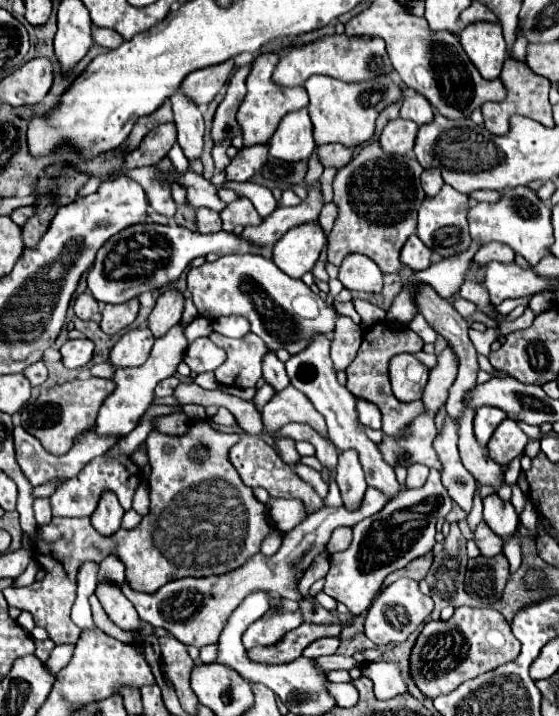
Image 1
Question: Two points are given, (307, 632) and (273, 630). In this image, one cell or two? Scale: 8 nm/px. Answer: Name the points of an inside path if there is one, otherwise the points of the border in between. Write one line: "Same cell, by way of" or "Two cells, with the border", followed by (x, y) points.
Two cells, with the border (247, 650), (257, 646), (274, 645), (288, 631), (296, 629), (303, 622)

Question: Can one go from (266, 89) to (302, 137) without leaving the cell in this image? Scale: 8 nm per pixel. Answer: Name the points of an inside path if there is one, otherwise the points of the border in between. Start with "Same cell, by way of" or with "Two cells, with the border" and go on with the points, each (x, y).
Two cells, with the border (269, 144), (272, 135), (276, 132), (276, 129), (278, 128), (280, 121), (284, 118), (284, 115), (297, 111), (298, 109), (307, 108)

